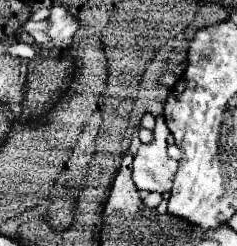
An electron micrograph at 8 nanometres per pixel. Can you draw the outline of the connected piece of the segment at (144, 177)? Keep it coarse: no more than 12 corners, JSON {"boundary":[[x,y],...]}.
{"boundary":[[162,115],[154,139],[134,155],[138,191],[172,189],[178,161],[166,153],[170,135]]}

